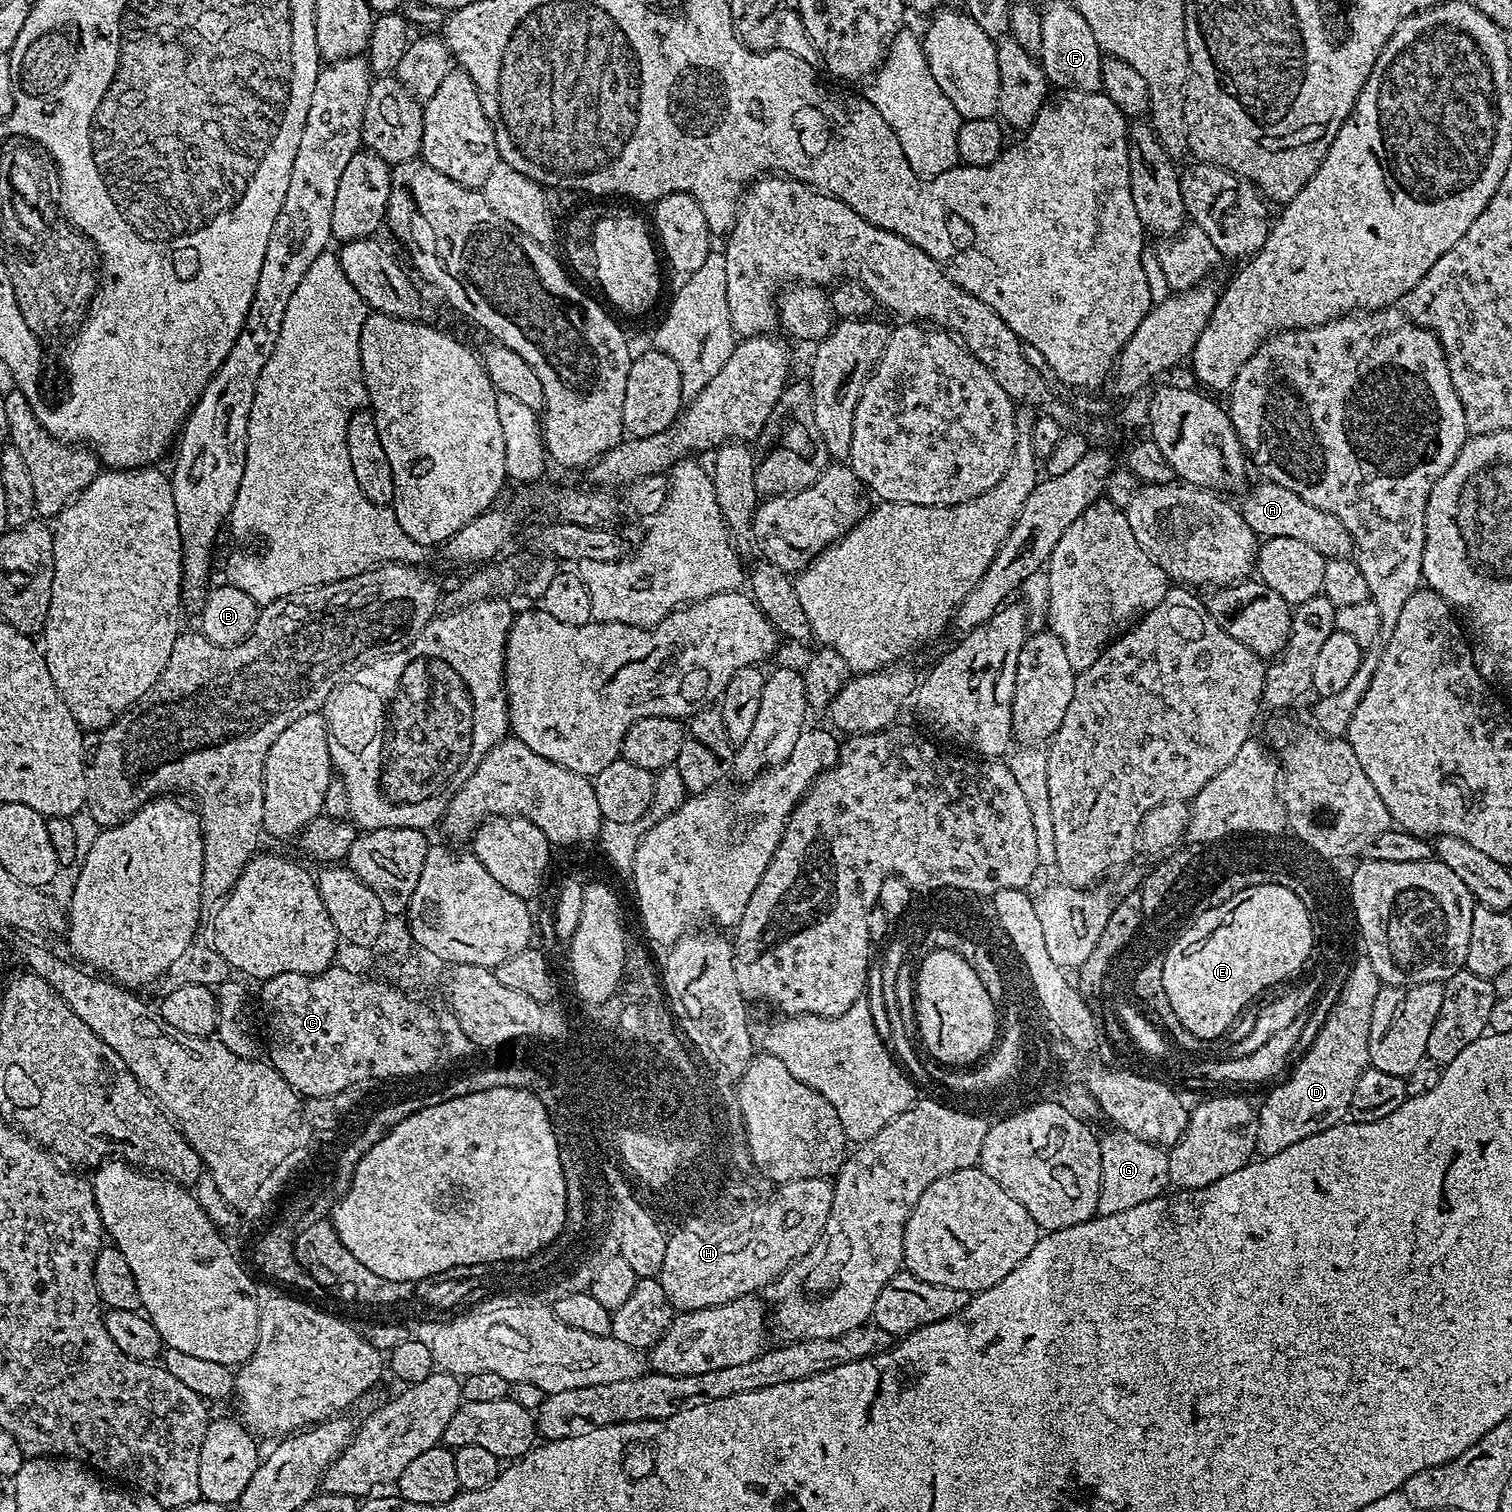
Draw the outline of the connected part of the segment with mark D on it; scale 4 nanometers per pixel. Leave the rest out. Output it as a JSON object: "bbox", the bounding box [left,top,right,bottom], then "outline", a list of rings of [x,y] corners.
{"bbox":[1256,958,1382,1157],"outline":[[[1367,958],[1359,959],[1351,961],[1328,1017],[1321,1022],[1304,1057],[1295,1061],[1296,1069],[1294,1064],[1287,1073],[1288,1080],[1281,1079],[1265,1098],[1264,1105],[1259,1105],[1256,1151],[1261,1157],[1278,1154],[1286,1146],[1302,1142],[1302,1138],[1345,1123],[1354,1086],[1358,1086],[1358,1078],[1370,1066],[1370,1014],[1374,1014],[1374,998],[1382,987],[1374,966],[1370,966]]]}

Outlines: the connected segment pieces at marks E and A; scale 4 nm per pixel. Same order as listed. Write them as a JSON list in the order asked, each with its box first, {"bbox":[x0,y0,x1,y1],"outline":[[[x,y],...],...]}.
[{"bbox":[1162,885,1313,1040],"outline":[[[1280,885],[1250,886],[1222,905],[1195,917],[1189,928],[1171,941],[1162,966],[1162,986],[1166,986],[1166,995],[1170,997],[1174,1014],[1178,1014],[1178,1022],[1200,1040],[1218,1039],[1255,996],[1282,983],[1309,963],[1313,941],[1311,922],[1298,895]]]},{"bbox":[1239,480,1354,558],"outline":[[[1264,480],[1244,500],[1244,505],[1239,505],[1239,512],[1244,516],[1246,526],[1260,538],[1294,538],[1298,542],[1306,542],[1313,550],[1318,550],[1326,558],[1351,557],[1354,549],[1352,539],[1334,518],[1334,514],[1326,514],[1326,510],[1318,510],[1310,506],[1310,502],[1298,498],[1294,490],[1286,490],[1286,486],[1278,486],[1272,480]]]}]

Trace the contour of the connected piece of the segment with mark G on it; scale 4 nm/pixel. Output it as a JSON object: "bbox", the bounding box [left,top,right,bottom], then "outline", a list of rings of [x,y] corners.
{"bbox":[1096,1131,1170,1216],"outline":[[[1111,1131],[1099,1137],[1102,1178],[1096,1210],[1101,1216],[1122,1214],[1122,1210],[1130,1210],[1141,1202],[1150,1202],[1150,1198],[1165,1195],[1170,1188],[1170,1166],[1165,1149],[1142,1138],[1134,1138],[1129,1132]]]}

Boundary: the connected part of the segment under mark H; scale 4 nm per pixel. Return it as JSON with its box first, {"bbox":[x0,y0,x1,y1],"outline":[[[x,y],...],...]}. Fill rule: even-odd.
{"bbox":[659,1178,834,1312],"outline":[[[798,1178],[794,1182],[786,1182],[772,1190],[762,1203],[755,1204],[754,1210],[731,1216],[726,1221],[708,1221],[694,1220],[692,1224],[680,1224],[676,1229],[671,1229],[668,1241],[666,1242],[666,1258],[662,1258],[662,1270],[659,1274],[659,1282],[662,1290],[666,1290],[666,1298],[670,1298],[673,1309],[680,1312],[693,1312],[694,1310],[702,1310],[703,1308],[713,1308],[719,1304],[728,1304],[731,1300],[737,1300],[743,1296],[751,1296],[759,1293],[759,1288],[767,1289],[775,1284],[776,1280],[792,1265],[795,1260],[802,1258],[814,1246],[814,1242],[818,1242],[818,1238],[822,1234],[822,1230],[826,1226],[826,1218],[830,1218],[830,1206],[834,1202],[834,1190],[832,1189],[833,1181],[828,1178]],[[764,1232],[764,1248],[756,1248],[756,1236],[762,1235]]]}

